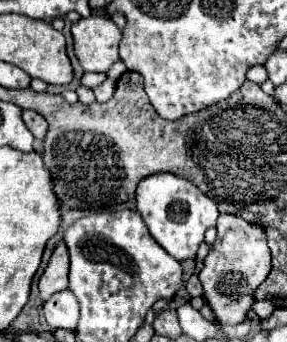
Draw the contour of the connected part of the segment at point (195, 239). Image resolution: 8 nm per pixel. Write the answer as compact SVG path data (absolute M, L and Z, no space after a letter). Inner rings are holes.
M156 172L138 182L136 212L146 222L152 238L176 260L194 260L198 246L204 240L204 232L210 226L216 226L220 216L214 200L202 194L190 180L170 172Z

